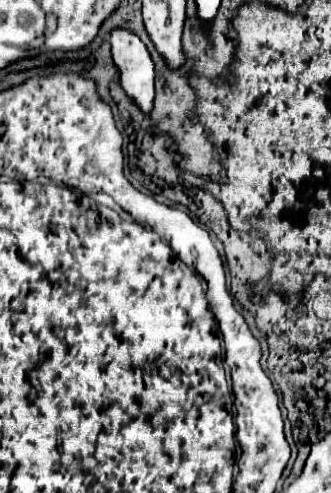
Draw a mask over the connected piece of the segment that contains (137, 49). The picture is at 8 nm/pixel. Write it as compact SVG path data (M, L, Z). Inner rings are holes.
M127 28L111 30L111 52L113 62L121 72L121 86L131 96L131 100L143 110L151 112L153 106L153 82L155 82L155 64L147 46Z

